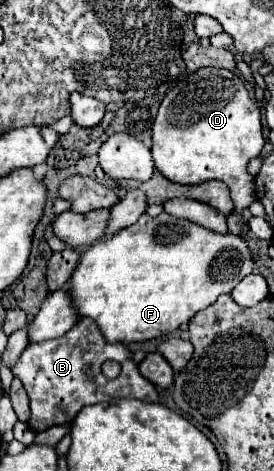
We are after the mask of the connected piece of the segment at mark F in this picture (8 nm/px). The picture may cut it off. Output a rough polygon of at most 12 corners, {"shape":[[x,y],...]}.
{"shape":[[166,212],[100,238],[68,294],[106,342],[174,332],[252,270]]}

